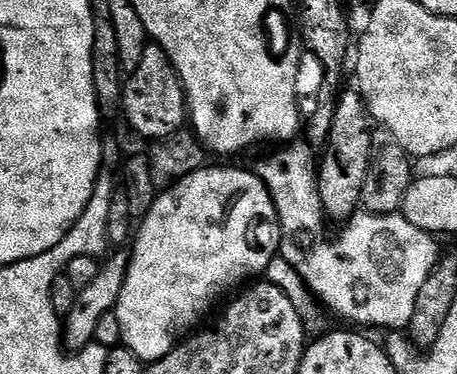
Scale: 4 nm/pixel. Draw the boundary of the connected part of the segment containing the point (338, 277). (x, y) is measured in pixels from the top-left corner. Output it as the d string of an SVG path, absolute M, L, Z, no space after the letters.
M291 140L285 143L281 148L275 150L278 151L276 151L275 154L268 155L259 166L256 166L256 173L258 177L264 180L264 184L270 190L272 200L278 209L278 219L282 225L282 248L280 257L284 260L288 260L288 264L292 264L292 268L296 268L296 272L300 272L300 276L308 284L308 288L314 293L314 297L318 299L319 303L321 303L331 315L339 314L340 317L347 318L350 322L355 322L355 324L350 324L358 328L366 328L362 326L387 326L390 330L398 330L401 326L402 329L409 327L414 305L416 304L416 295L419 294L420 287L424 284L424 280L428 280L428 276L436 263L438 263L440 257L438 242L434 239L437 237L429 230L416 228L416 224L412 224L408 221L401 212L396 214L367 214L365 212L358 212L339 229L342 231L339 232L338 238L332 239L331 242L318 242L318 217L322 218L324 213L321 202L321 192L318 188L320 162L317 157L314 159L314 154L316 154L315 147L311 146L310 143L305 140Z

